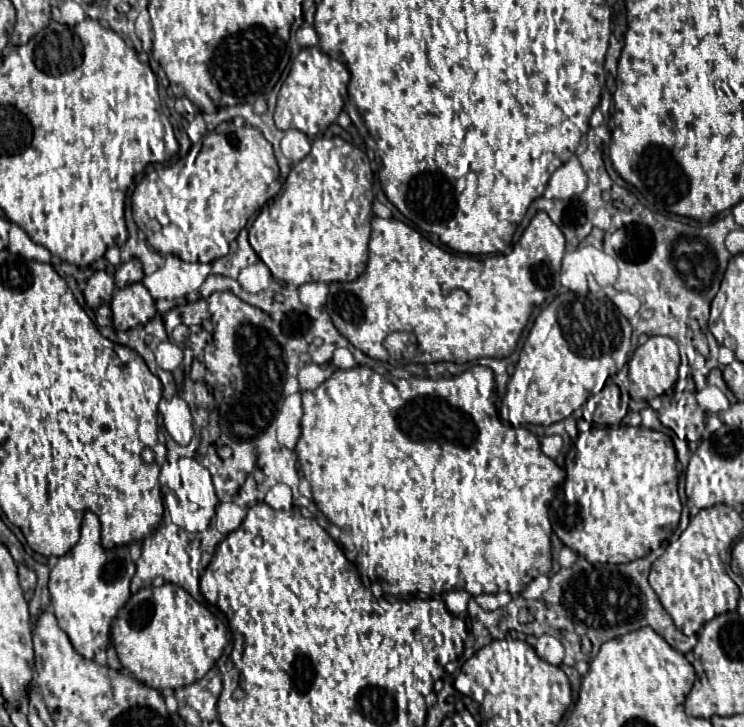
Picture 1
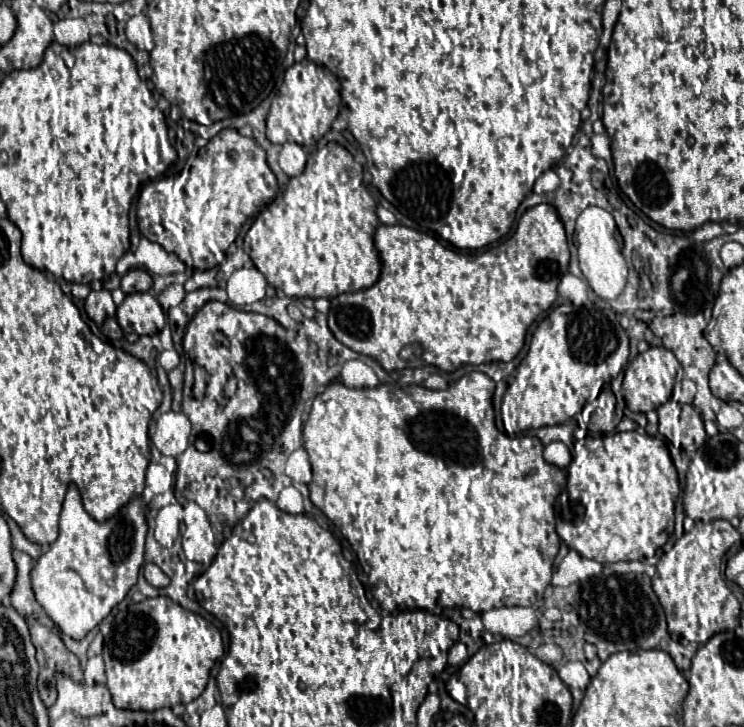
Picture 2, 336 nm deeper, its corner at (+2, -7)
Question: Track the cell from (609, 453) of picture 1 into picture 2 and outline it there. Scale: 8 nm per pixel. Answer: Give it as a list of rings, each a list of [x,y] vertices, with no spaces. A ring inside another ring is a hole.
[[[604,388],[598,398],[584,409],[594,405],[595,414],[591,416],[588,430],[593,433],[606,433],[598,437],[584,437],[574,441],[572,445],[572,461],[568,465],[568,495],[572,513],[564,513],[568,517],[560,517],[556,531],[560,539],[576,549],[582,557],[594,559],[598,563],[616,563],[616,561],[642,561],[655,556],[670,533],[674,531],[674,501],[681,493],[678,474],[666,441],[658,437],[650,437],[638,431],[626,433],[613,432],[624,416],[624,408],[616,410],[617,400],[609,388]]]

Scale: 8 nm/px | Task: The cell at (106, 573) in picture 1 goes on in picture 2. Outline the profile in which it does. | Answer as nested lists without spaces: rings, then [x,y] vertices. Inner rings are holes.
[[[74,483],[68,485],[58,539],[48,545],[30,571],[36,601],[64,635],[72,639],[86,637],[124,599],[144,563],[146,531],[146,505],[142,497],[128,501],[114,517],[96,521],[86,513],[78,487]]]

